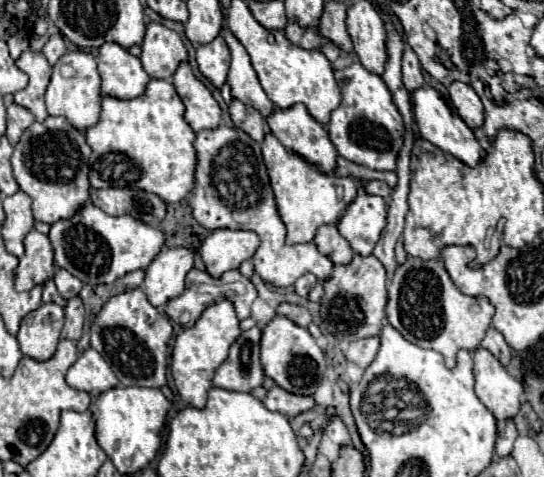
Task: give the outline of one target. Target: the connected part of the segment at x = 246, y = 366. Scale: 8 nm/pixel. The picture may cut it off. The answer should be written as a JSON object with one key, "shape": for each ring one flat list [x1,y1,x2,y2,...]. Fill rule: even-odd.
{"shape":[[252,327,234,341,228,359,214,375,214,387,250,393,254,387,262,385,264,371,260,365,260,333,260,327]]}

